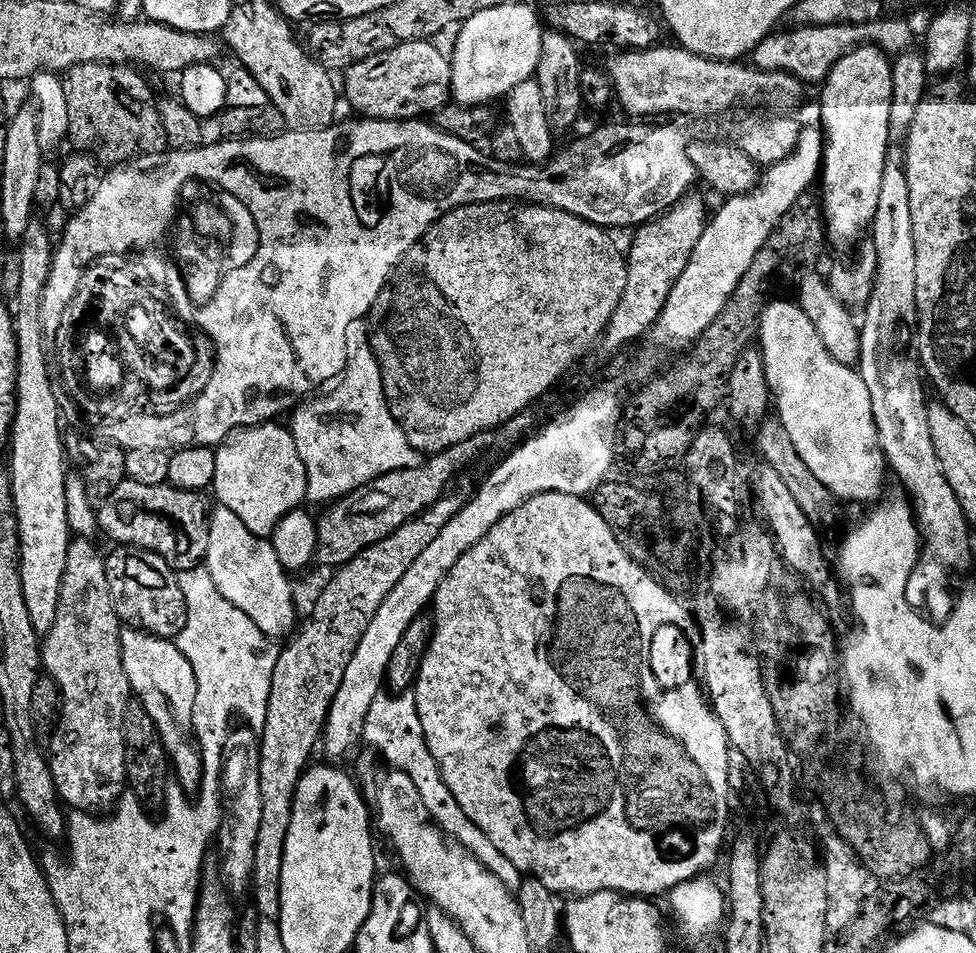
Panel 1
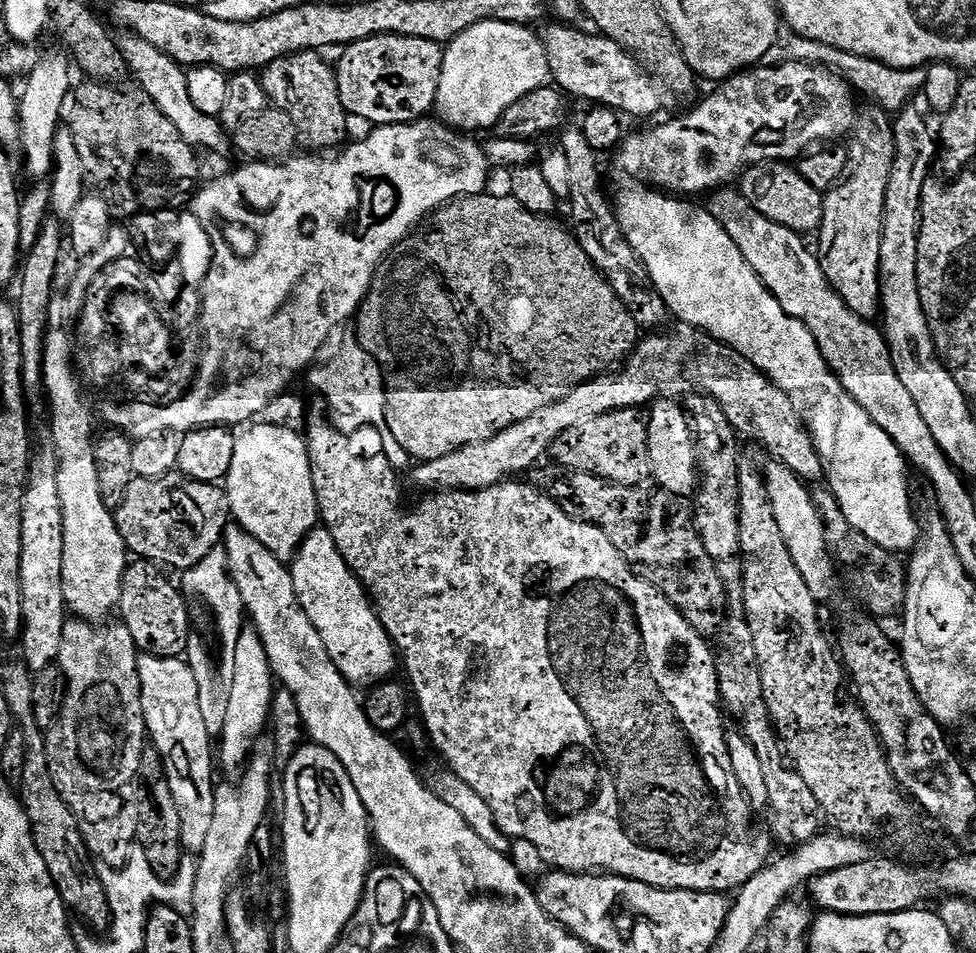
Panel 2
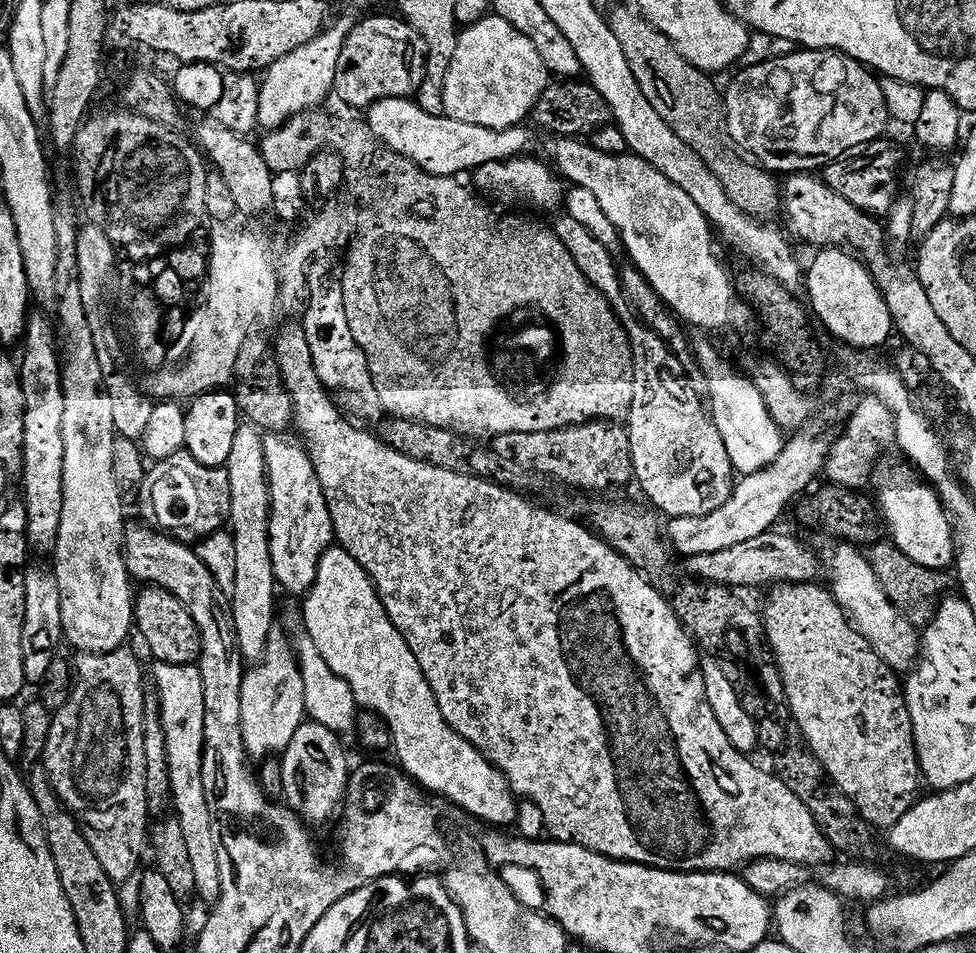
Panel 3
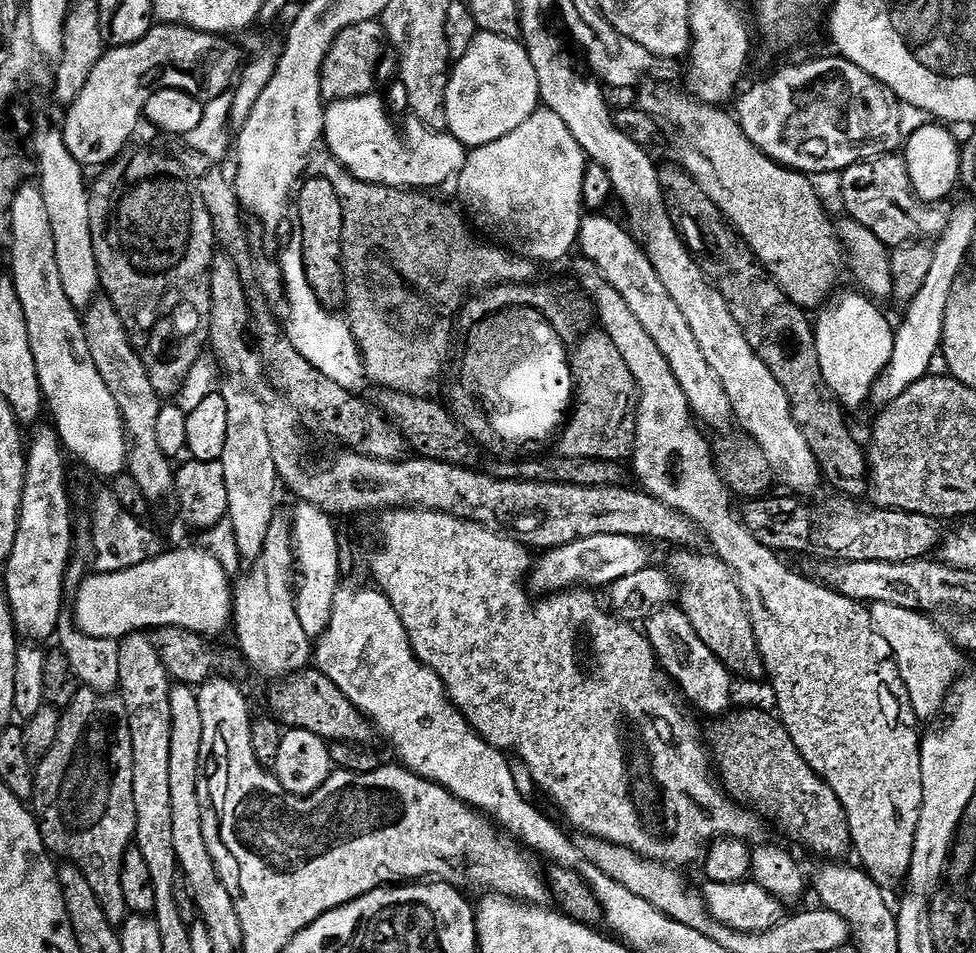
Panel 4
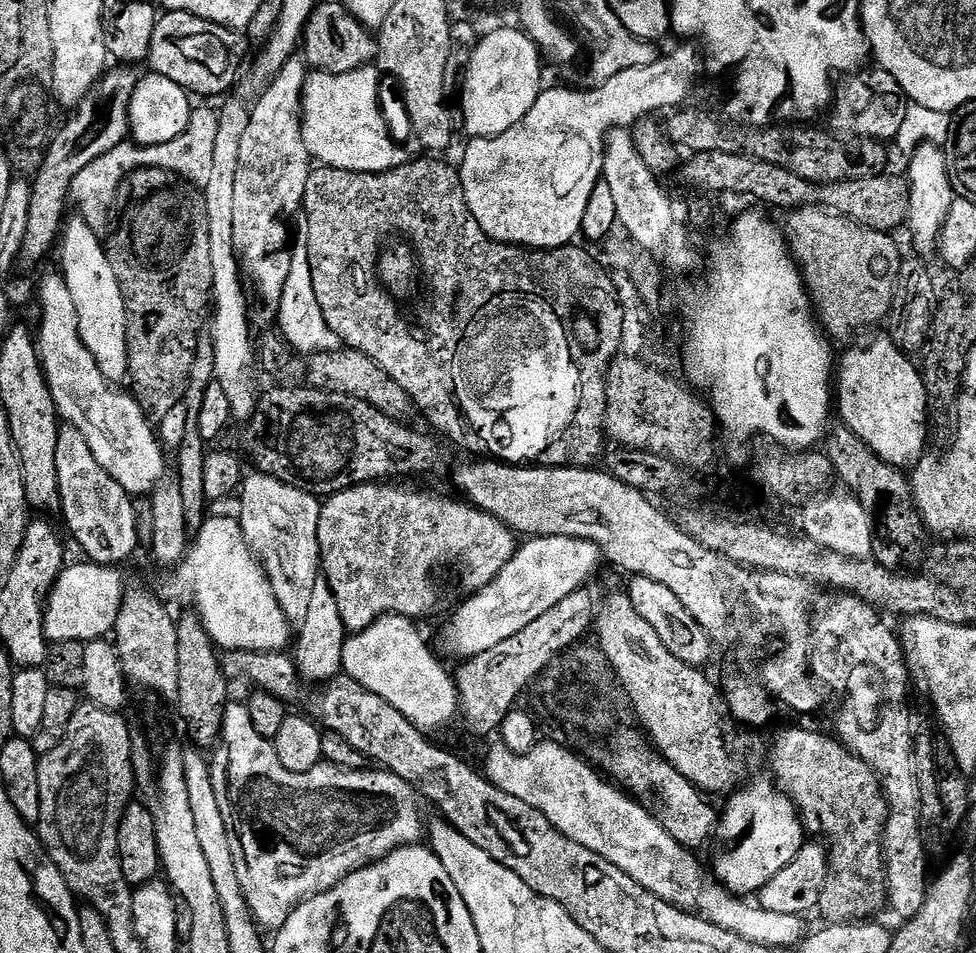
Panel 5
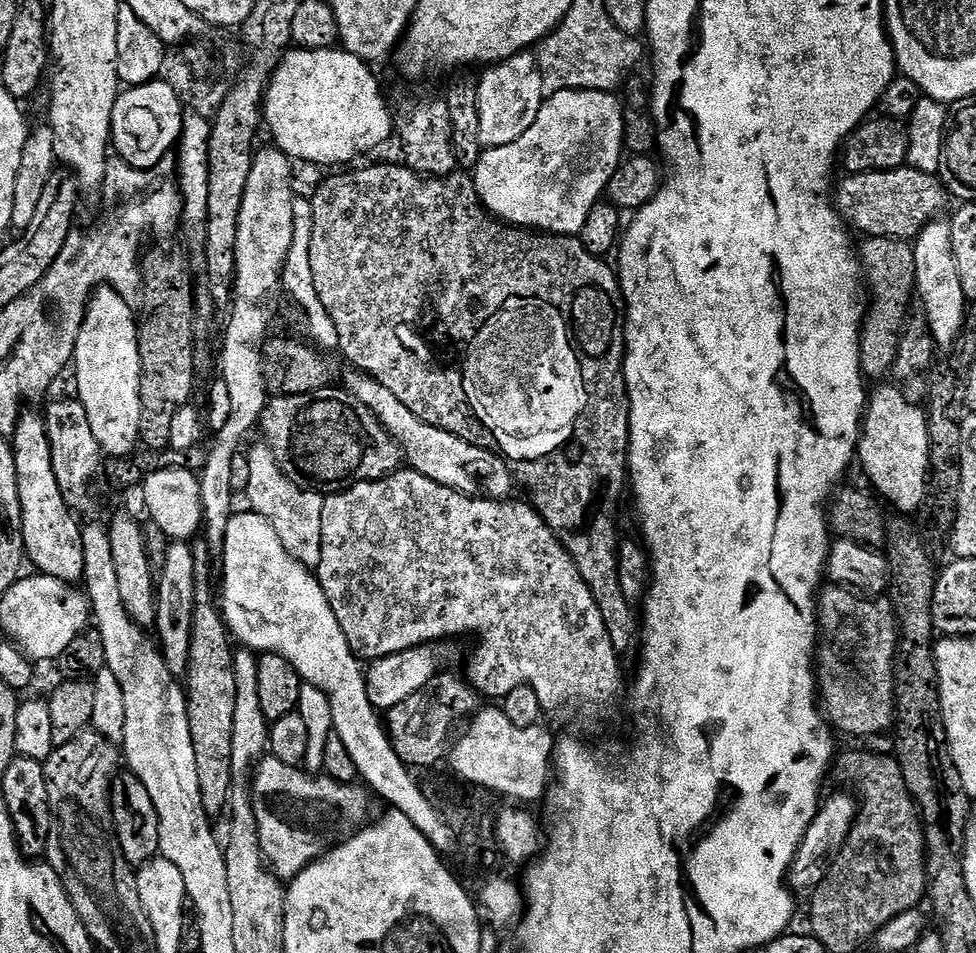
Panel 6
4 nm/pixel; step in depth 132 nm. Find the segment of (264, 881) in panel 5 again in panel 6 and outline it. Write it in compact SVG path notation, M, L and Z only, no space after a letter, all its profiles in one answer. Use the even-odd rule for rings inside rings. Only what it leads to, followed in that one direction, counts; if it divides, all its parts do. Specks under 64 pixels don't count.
M271 754L256 765L252 778L250 795L260 849L268 867L281 881L295 880L303 868L309 868L341 840L360 831L373 819L373 793L359 783L340 784L326 774L313 774L303 767L278 762Z

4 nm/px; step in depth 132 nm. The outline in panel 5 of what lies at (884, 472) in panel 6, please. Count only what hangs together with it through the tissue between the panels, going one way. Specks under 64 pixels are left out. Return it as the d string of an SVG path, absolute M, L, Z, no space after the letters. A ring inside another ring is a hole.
M881 334L873 344L868 344L865 348L852 348L844 357L839 357L838 360L838 416L842 419L843 427L849 428L855 436L862 438L862 442L866 444L878 456L878 458L885 460L887 464L894 468L901 470L911 469L916 465L921 456L925 455L926 448L924 448L924 443L928 440L928 408L930 409L930 401L928 398L928 391L924 385L924 378L919 367L916 368L911 364L909 353L906 353L900 349L899 346L894 343L887 335Z

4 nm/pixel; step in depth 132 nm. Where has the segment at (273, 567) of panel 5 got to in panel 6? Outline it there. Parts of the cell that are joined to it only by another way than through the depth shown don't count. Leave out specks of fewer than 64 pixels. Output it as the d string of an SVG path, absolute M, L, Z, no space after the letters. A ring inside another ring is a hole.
M267 443L254 445L252 453L247 453L246 459L248 461L248 486L246 491L253 503L252 511L260 516L265 516L272 523L282 546L286 546L288 553L297 562L309 570L319 569L320 559L322 558L322 506L324 505L324 496L316 490L305 490L290 478L286 478L284 471L280 468L280 463L276 461L276 453Z

